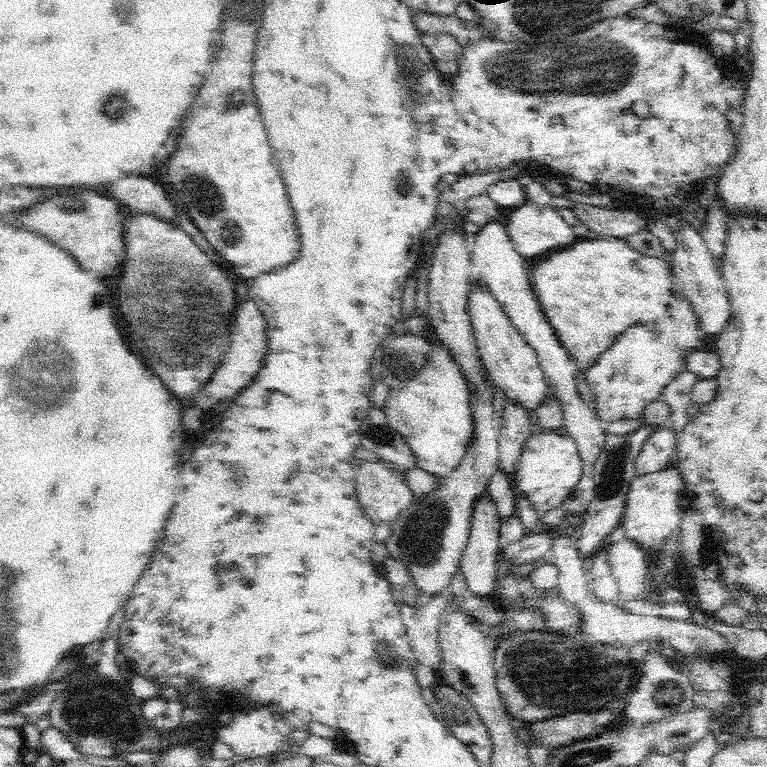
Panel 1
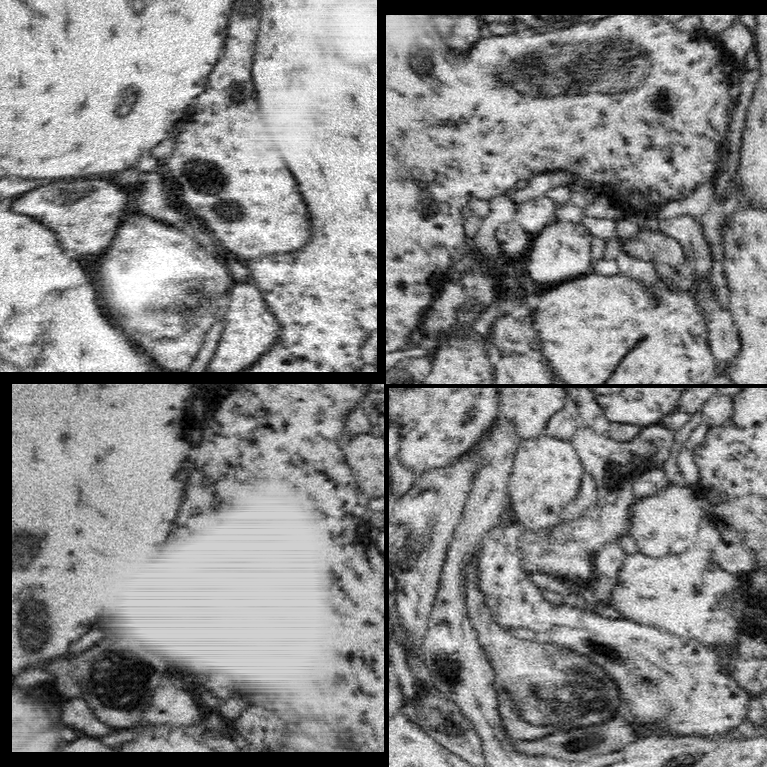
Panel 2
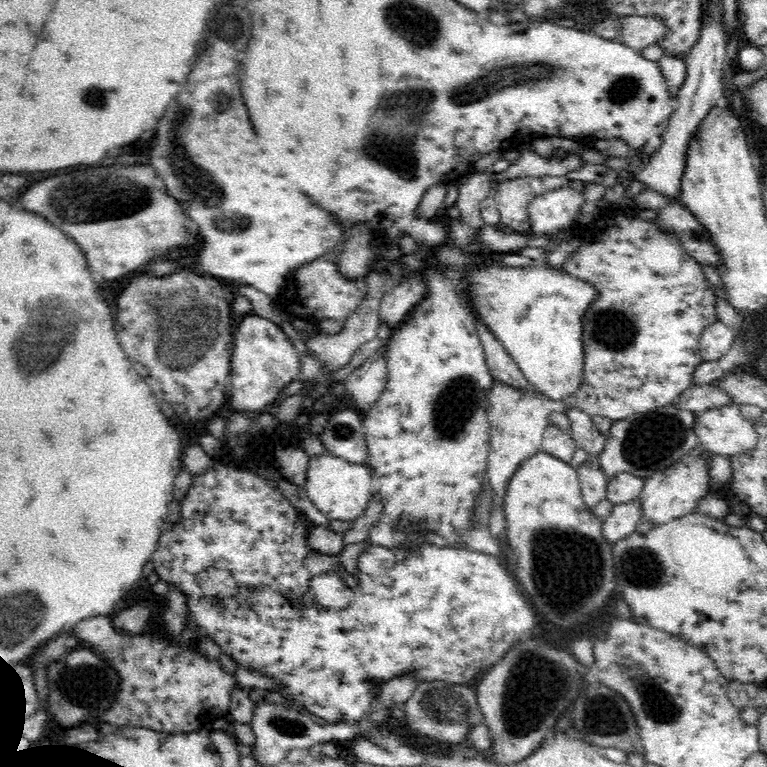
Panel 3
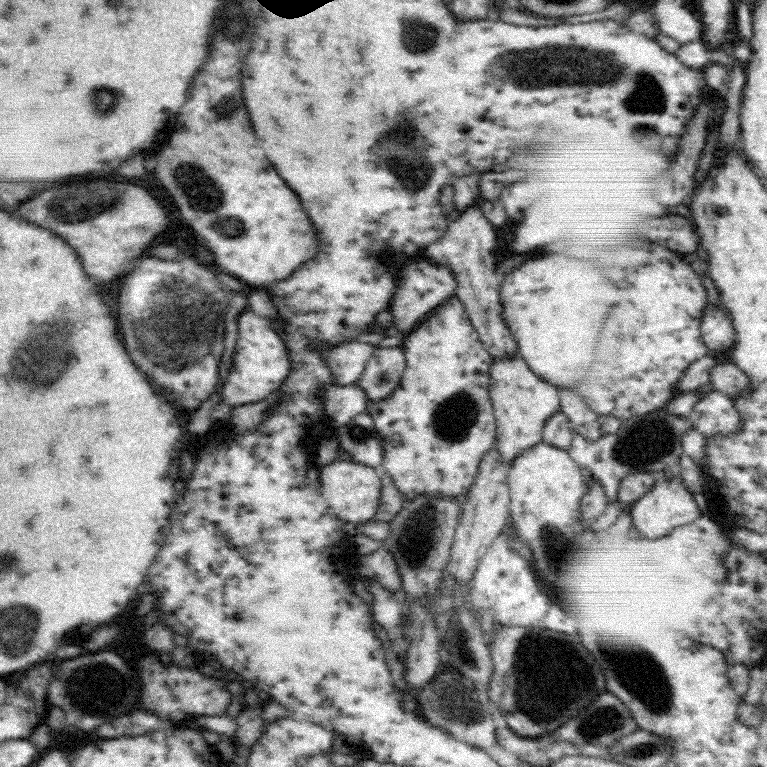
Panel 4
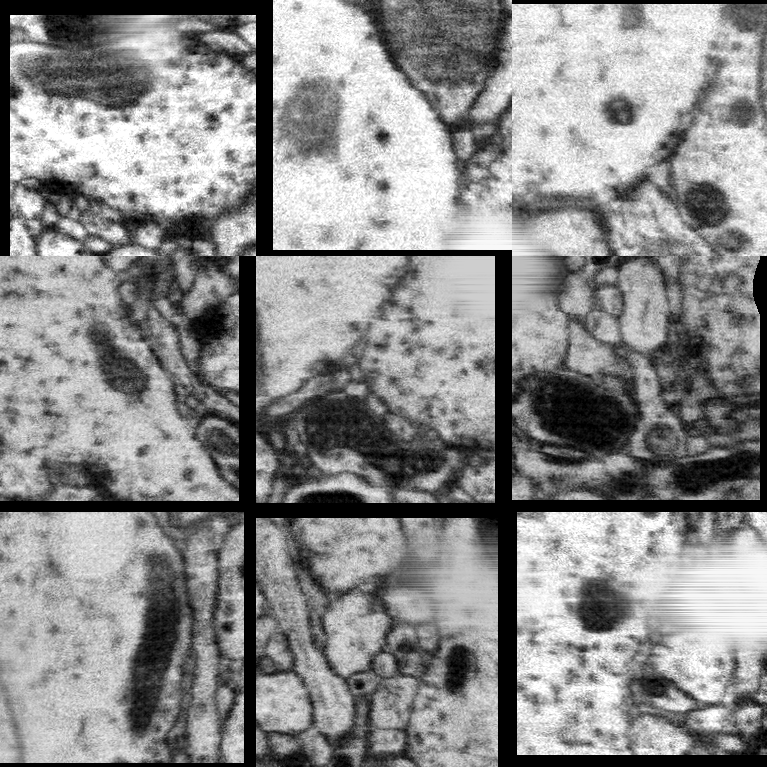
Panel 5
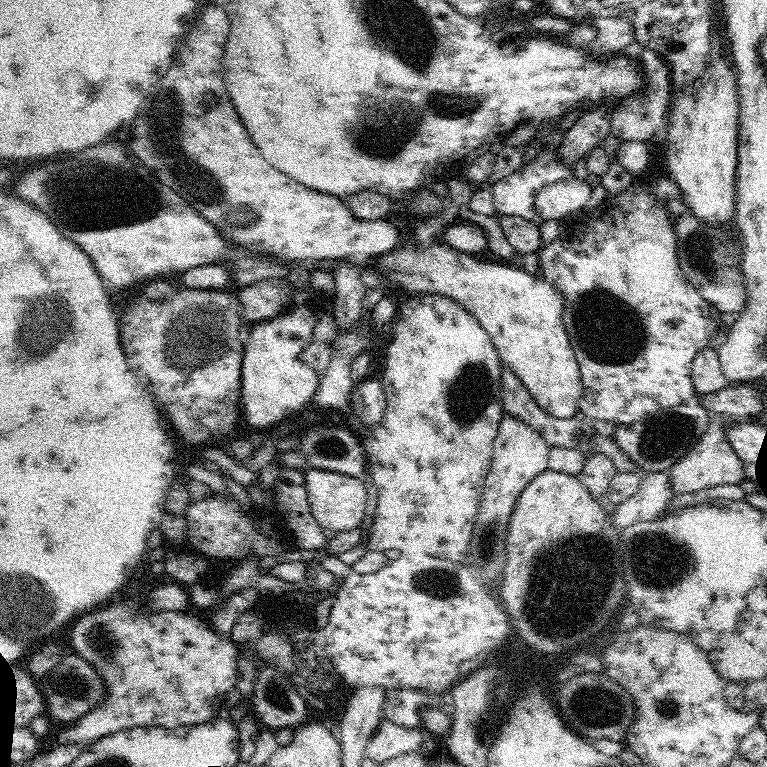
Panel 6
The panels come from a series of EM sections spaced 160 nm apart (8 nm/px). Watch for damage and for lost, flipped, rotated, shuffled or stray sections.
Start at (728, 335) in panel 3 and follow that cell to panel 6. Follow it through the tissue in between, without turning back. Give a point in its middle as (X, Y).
(708, 378)

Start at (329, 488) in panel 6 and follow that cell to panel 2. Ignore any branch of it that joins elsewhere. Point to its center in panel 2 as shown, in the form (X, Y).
(375, 459)

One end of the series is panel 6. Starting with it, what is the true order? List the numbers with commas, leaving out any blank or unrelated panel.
6, 3, 4, 2, 1, 5

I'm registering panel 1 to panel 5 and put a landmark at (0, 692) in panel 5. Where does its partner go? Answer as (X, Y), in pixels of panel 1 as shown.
(275, 176)

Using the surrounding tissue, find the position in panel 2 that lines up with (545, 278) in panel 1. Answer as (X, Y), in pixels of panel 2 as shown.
(566, 302)

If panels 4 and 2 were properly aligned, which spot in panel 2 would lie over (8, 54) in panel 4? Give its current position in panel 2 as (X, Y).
(30, 57)

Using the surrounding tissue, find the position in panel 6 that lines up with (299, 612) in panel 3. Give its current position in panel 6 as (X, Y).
(306, 608)

